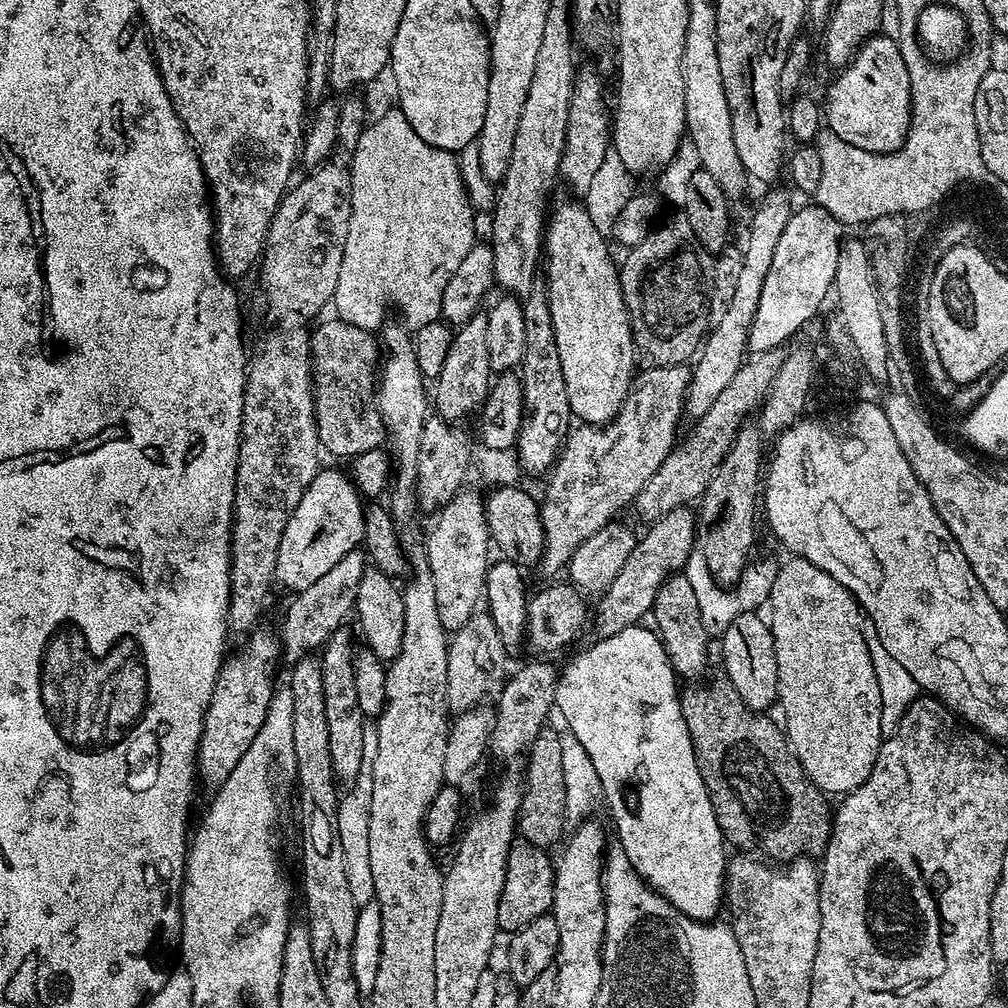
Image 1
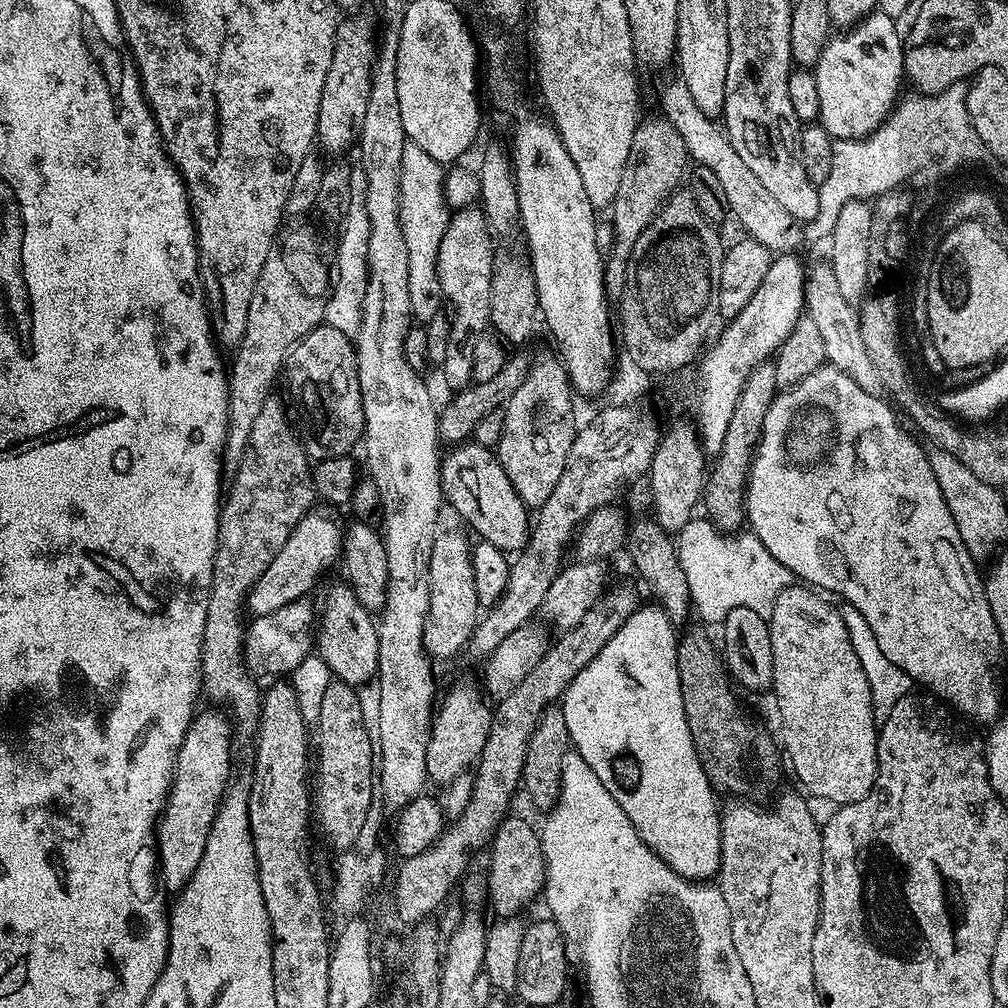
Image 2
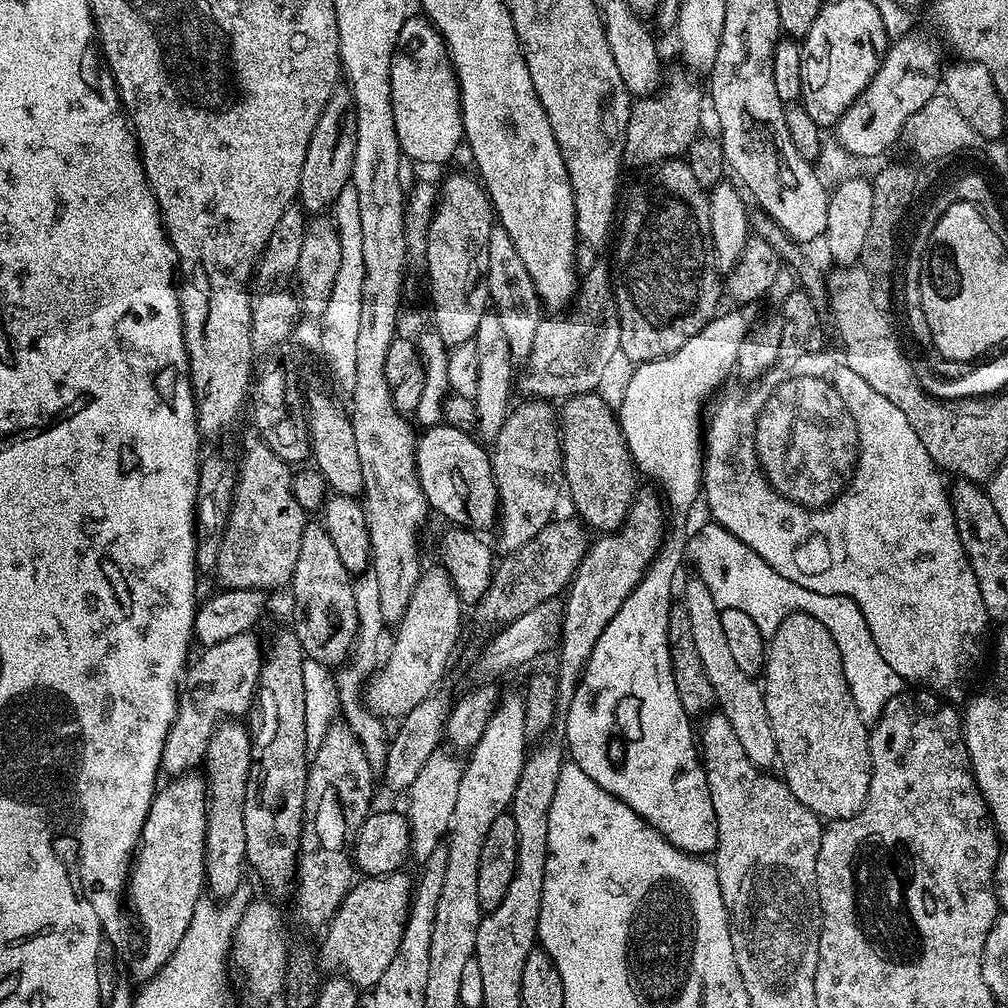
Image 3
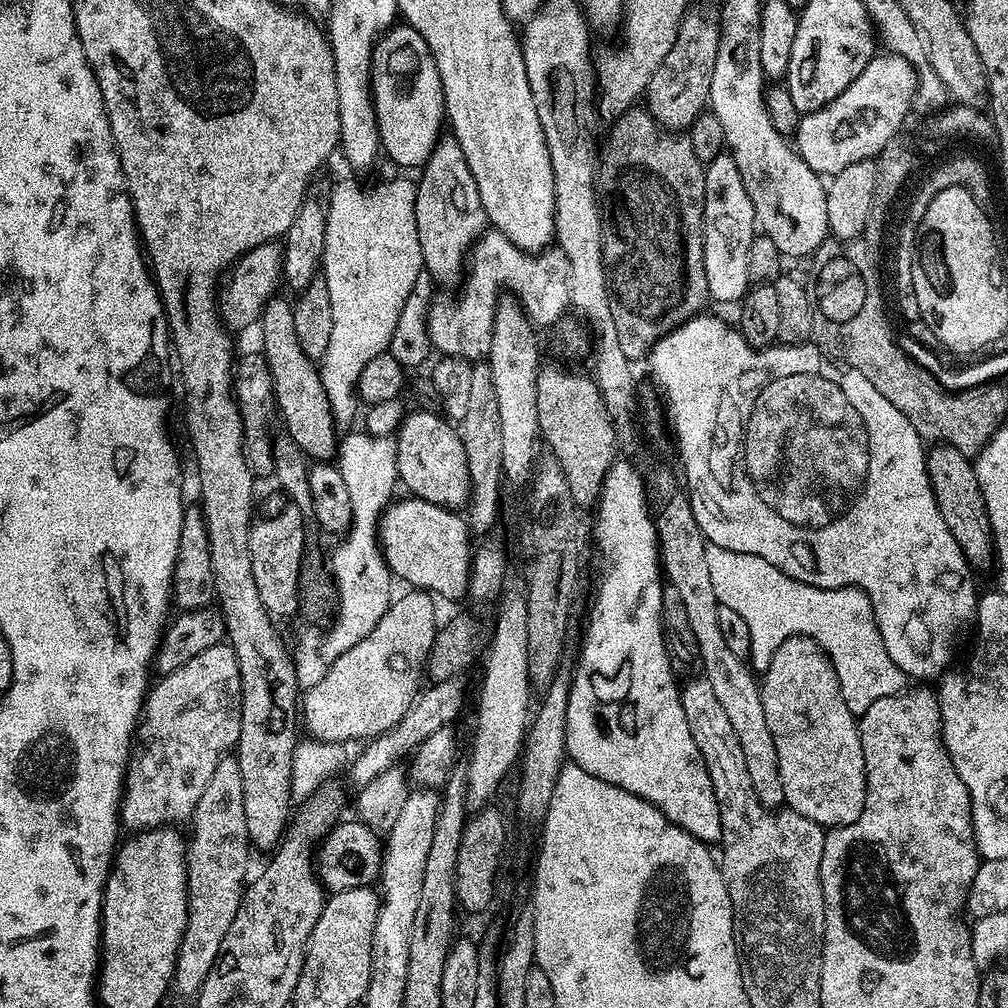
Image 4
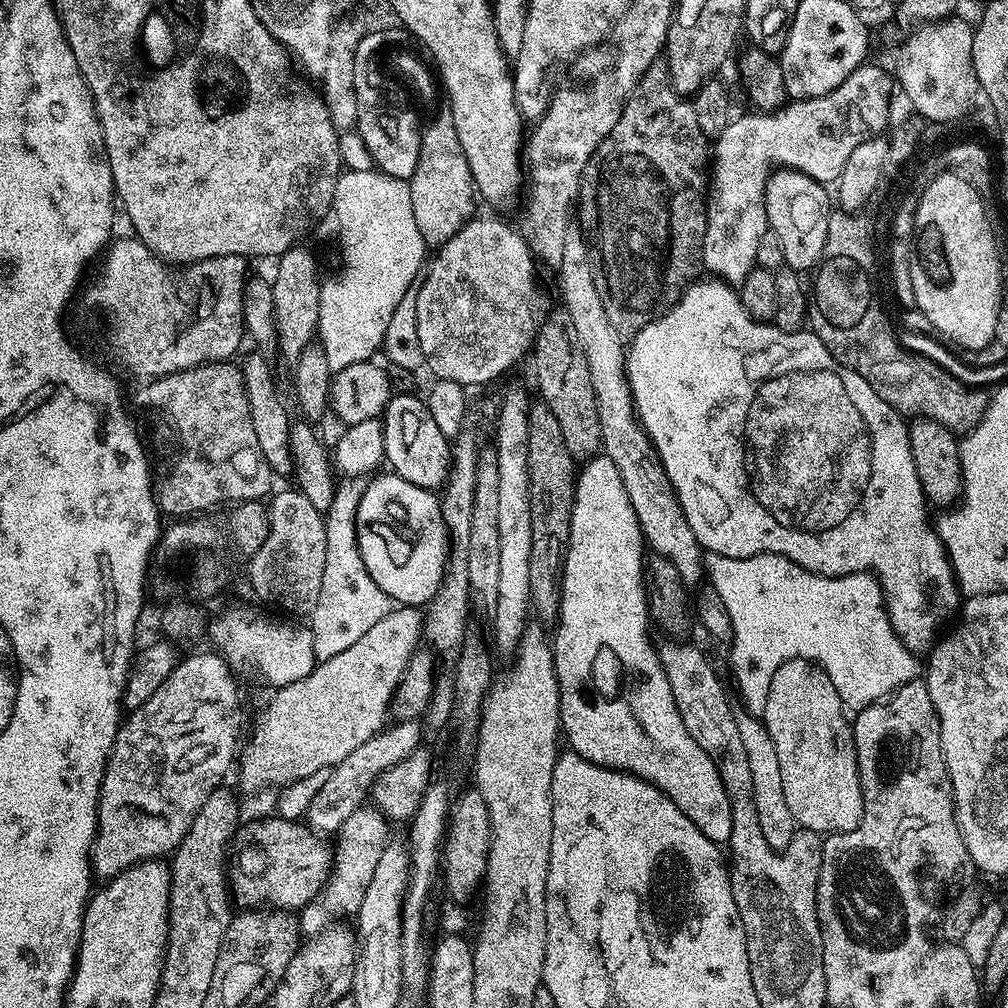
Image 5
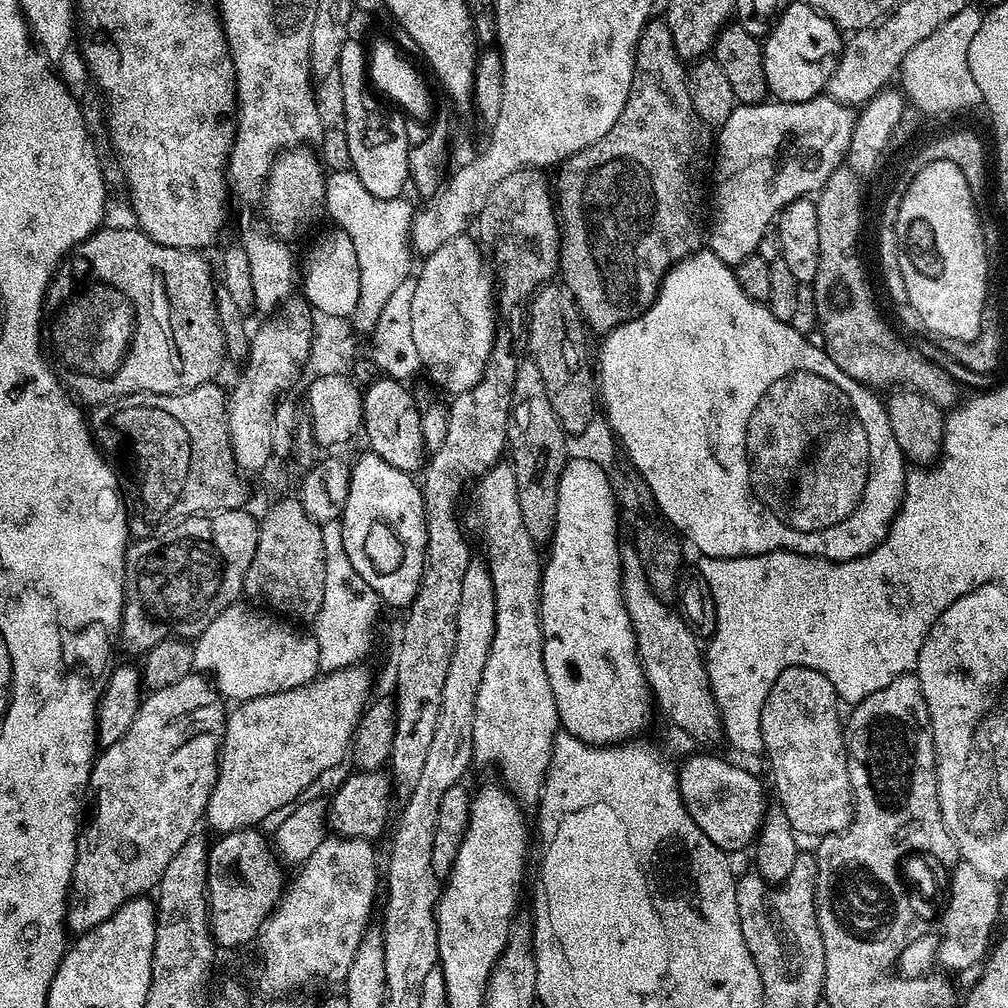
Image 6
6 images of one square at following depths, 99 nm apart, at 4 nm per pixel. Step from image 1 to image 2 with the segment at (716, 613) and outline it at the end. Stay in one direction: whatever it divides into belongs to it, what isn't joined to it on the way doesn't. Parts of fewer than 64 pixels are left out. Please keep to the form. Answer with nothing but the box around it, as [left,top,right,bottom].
[676,518,794,618]

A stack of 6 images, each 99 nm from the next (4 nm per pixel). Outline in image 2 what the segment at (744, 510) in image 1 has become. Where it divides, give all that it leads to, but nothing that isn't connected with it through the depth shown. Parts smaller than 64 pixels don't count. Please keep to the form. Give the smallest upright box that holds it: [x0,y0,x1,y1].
[702,362,777,534]

